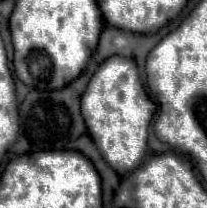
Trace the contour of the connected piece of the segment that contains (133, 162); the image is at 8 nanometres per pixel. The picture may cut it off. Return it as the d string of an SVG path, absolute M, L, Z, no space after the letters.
M110 56L98 66L92 80L88 82L88 88L82 94L82 116L96 148L118 174L132 172L140 166L147 152L148 126L154 108L156 106L148 98L140 82L138 66L132 58Z

